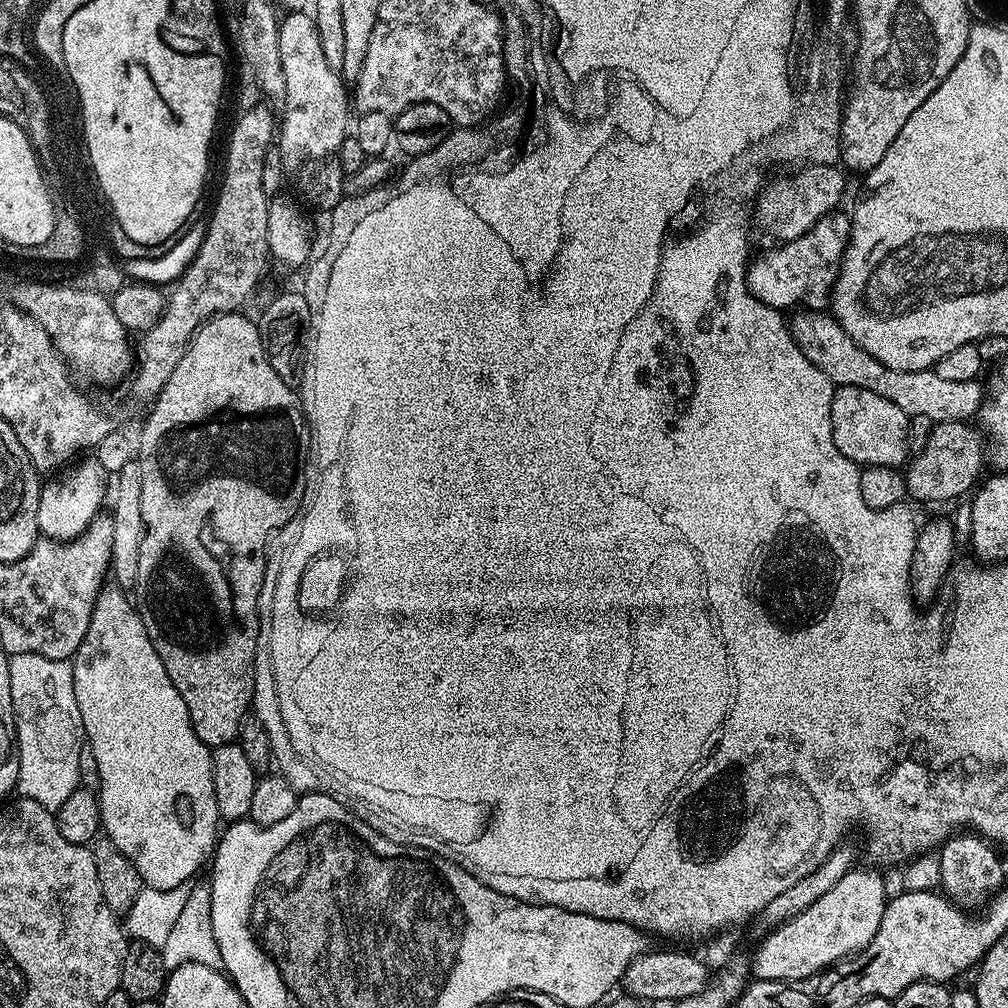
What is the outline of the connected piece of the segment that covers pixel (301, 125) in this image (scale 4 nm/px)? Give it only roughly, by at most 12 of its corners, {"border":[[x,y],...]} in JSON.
{"border":[[307,11],[279,21],[284,175],[339,209],[350,92]]}

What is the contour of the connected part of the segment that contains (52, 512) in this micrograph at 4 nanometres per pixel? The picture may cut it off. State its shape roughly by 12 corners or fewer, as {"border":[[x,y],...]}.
{"border":[[94,458],[47,481],[38,532],[74,540],[101,515],[110,473]]}

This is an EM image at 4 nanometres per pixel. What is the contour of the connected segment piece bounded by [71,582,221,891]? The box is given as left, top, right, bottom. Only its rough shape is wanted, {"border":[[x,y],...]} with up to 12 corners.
{"border":[[129,593],[71,666],[103,835],[147,887],[209,863],[221,819]]}

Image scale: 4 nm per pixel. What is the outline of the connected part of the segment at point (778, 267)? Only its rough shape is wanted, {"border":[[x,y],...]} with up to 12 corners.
{"border":[[847,211],[750,264],[773,310],[829,307],[852,238]]}

